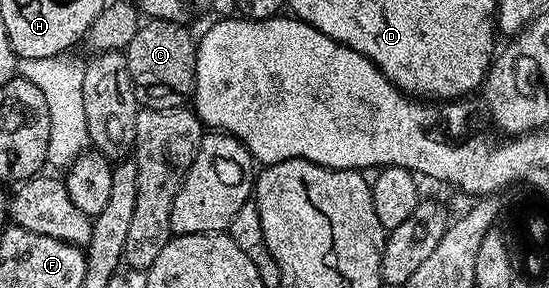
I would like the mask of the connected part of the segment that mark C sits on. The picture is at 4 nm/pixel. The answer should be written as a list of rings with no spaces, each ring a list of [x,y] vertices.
[[[147,19],[124,49],[134,93],[142,108],[181,108],[193,97],[198,46],[188,29],[172,22]]]

